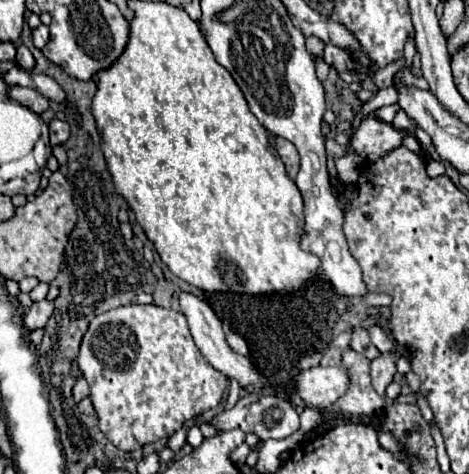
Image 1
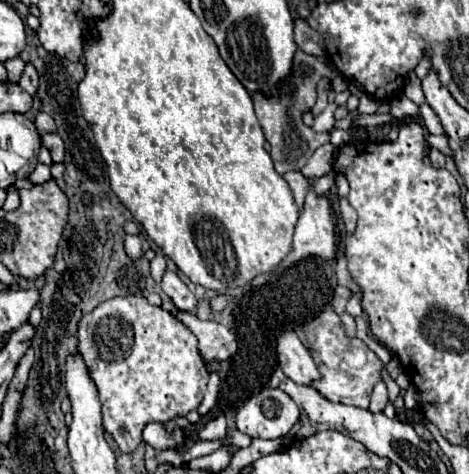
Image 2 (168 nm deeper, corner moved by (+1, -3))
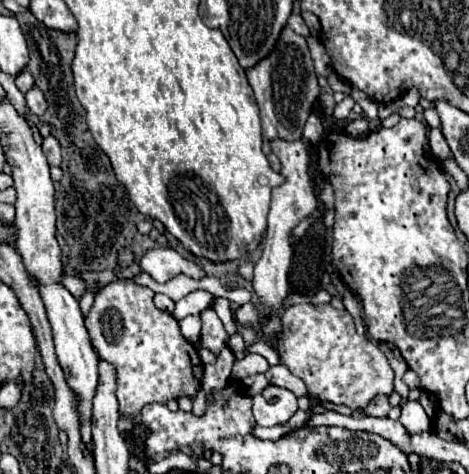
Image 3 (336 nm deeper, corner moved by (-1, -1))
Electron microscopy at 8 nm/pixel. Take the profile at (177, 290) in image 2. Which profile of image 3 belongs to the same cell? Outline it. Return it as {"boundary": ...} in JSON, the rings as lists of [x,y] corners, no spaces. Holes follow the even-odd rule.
{"boundary":[[[152,248],[140,256],[138,264],[142,272],[150,274],[152,280],[162,282],[162,284],[181,273],[196,280],[205,277],[200,264],[180,256],[174,248]]]}

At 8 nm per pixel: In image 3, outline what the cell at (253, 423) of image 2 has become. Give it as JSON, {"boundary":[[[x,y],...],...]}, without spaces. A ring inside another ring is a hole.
{"boundary":[[[266,386],[254,396],[254,418],[258,426],[276,426],[286,422],[298,410],[296,396],[280,386]]]}

